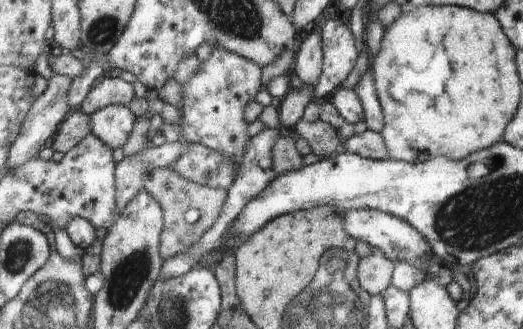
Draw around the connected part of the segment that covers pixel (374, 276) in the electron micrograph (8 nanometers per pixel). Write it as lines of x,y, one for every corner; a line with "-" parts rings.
371,254
360,258
357,272
360,284
369,295
381,295
392,284
395,264
383,255

